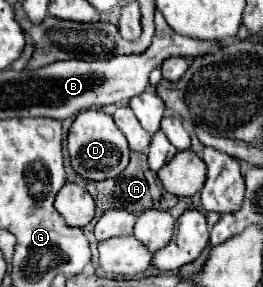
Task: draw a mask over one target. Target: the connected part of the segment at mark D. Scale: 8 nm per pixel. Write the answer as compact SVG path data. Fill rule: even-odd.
M84 110L74 118L68 132L68 152L70 152L72 168L82 178L96 182L118 176L128 166L128 158L130 158L126 138L120 134L112 116L104 114L102 110Z

